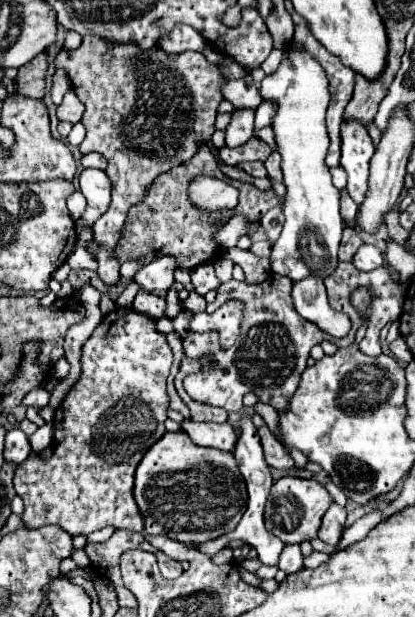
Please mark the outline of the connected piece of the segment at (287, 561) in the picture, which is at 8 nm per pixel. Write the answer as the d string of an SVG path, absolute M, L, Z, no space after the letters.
M287 544L281 552L281 558L279 558L279 570L283 570L285 574L291 574L291 572L297 572L299 568L303 568L303 556L301 556L301 550L297 544Z

